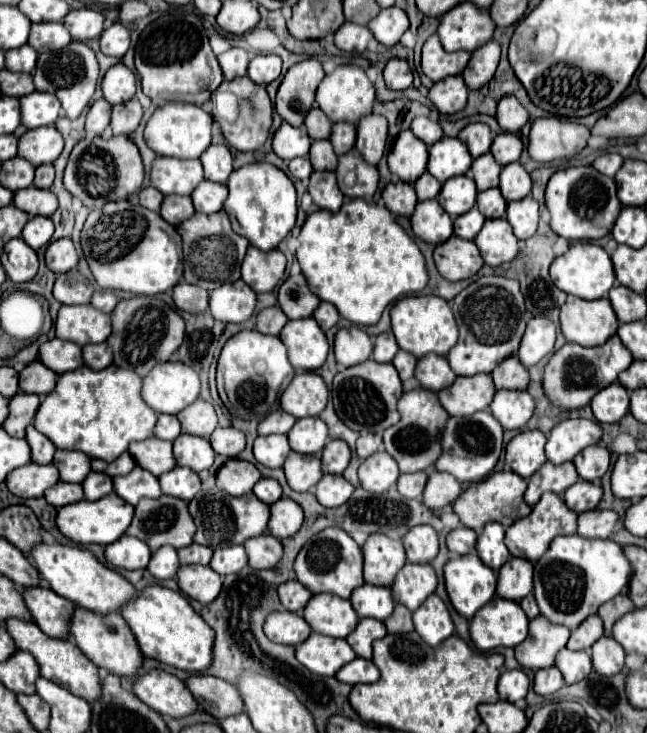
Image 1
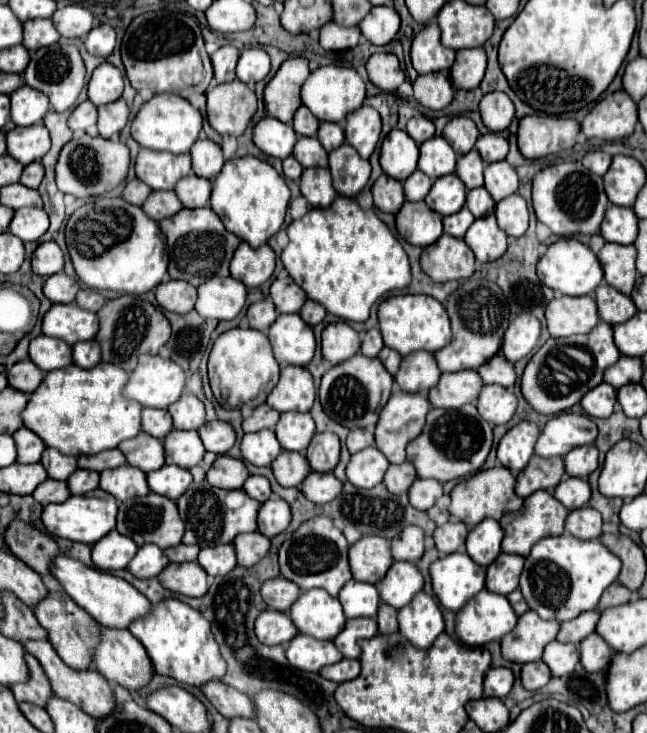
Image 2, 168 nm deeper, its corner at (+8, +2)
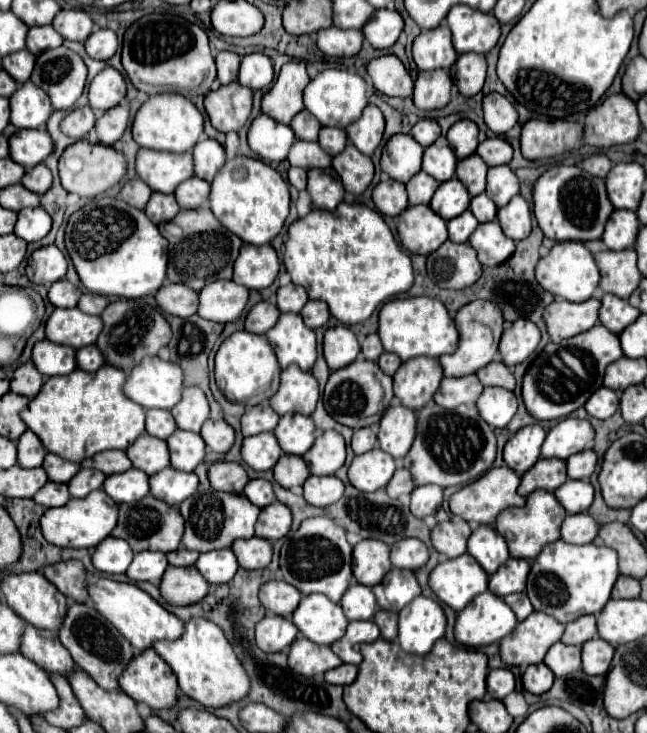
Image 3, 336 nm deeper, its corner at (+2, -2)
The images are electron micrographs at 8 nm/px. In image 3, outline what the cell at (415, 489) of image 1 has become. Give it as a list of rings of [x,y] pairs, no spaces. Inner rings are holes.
[[[400,467],[400,469],[394,471],[394,475],[392,475],[392,479],[390,479],[388,487],[386,487],[386,491],[388,491],[388,495],[392,499],[396,499],[396,497],[400,497],[404,493],[412,493],[412,489],[414,489],[412,477],[410,477],[408,469],[404,469],[404,467]]]

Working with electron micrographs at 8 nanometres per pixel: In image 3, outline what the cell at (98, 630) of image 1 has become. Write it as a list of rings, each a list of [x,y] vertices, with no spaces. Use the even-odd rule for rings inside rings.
[[[146,649],[140,651],[134,661],[128,663],[128,669],[122,673],[120,677],[120,687],[124,693],[128,693],[136,703],[144,703],[148,705],[152,711],[160,711],[160,709],[172,709],[178,703],[178,681],[176,675],[172,673],[170,665],[154,651],[154,649]]]

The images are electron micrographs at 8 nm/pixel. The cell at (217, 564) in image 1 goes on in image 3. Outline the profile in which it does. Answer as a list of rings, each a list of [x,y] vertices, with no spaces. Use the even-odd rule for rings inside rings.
[[[232,549],[208,551],[208,553],[200,553],[196,561],[196,569],[208,583],[222,585],[234,577],[234,573],[238,571],[238,561]]]

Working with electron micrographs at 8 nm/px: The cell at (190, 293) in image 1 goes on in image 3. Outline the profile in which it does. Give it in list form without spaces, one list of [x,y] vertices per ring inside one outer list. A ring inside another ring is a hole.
[[[162,285],[156,293],[158,307],[176,317],[190,317],[198,309],[198,293],[188,285]]]

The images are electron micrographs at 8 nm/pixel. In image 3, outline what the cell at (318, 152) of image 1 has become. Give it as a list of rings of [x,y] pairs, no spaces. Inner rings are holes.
[[[296,141],[288,153],[288,161],[292,167],[312,169],[312,167],[330,167],[330,155],[324,153],[324,149],[318,143],[308,141]]]

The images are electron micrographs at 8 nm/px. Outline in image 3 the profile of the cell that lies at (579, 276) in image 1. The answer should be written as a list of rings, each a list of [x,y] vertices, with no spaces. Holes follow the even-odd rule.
[[[568,241],[568,243],[556,243],[550,253],[546,257],[542,257],[536,265],[536,281],[550,291],[556,297],[562,297],[566,301],[572,303],[580,303],[592,297],[594,289],[598,287],[600,281],[600,271],[596,267],[596,261],[592,257],[592,253],[576,241]]]

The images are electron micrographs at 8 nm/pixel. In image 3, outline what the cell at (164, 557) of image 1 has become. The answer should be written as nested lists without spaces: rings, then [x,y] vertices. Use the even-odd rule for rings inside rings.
[[[140,551],[134,555],[126,575],[132,581],[150,581],[158,583],[168,567],[166,555],[160,551]]]

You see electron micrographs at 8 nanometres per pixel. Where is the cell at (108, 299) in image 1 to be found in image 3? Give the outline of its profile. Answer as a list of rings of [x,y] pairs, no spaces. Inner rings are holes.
[[[84,293],[78,301],[78,309],[88,313],[88,315],[100,315],[108,305],[108,299],[96,293]]]

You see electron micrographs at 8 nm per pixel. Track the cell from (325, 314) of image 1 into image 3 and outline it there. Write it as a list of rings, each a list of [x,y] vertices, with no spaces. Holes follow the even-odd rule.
[[[308,301],[300,311],[300,315],[310,329],[318,329],[328,321],[330,311],[328,311],[328,305],[324,305],[324,301]]]

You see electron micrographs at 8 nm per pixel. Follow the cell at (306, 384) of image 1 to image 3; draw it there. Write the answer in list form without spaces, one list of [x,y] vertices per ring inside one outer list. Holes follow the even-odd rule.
[[[290,365],[280,373],[280,387],[270,397],[270,407],[278,415],[302,413],[312,415],[318,403],[318,383],[312,373]]]

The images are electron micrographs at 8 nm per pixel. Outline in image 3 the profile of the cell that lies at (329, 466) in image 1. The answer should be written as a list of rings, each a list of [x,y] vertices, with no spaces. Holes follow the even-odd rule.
[[[324,431],[302,457],[312,475],[334,475],[346,459],[344,437],[338,431]]]

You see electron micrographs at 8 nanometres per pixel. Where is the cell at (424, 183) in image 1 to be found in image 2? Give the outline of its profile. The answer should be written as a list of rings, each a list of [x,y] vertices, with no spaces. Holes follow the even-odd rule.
[[[420,169],[414,171],[414,173],[404,181],[404,195],[406,195],[406,199],[408,199],[408,201],[422,201],[422,199],[428,195],[432,183],[434,183],[434,181],[432,181],[426,173],[422,173]]]

